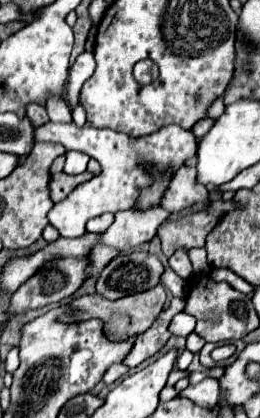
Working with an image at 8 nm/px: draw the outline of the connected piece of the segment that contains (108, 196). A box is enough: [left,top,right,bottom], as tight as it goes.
[35,123,197,237]

